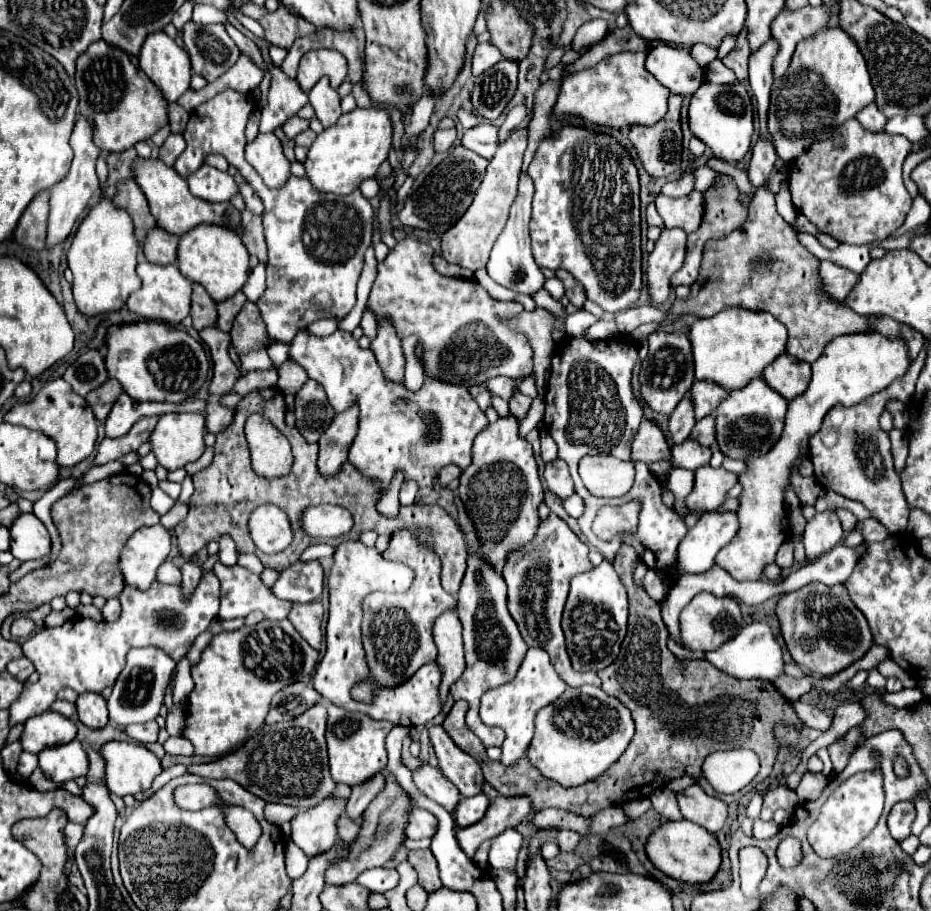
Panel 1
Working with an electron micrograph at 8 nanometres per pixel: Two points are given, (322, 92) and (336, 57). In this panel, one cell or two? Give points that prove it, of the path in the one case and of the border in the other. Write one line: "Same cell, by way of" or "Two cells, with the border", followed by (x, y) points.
Two cells, with the border (307, 93), (318, 83), (318, 80), (323, 78), (329, 80), (330, 86), (333, 89), (337, 89)

